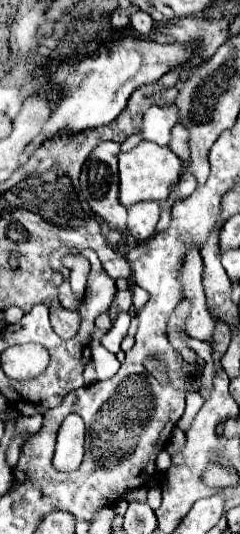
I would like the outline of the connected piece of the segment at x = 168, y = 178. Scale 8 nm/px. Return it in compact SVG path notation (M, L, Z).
M142 141L130 153L118 153L118 199L124 207L130 207L138 201L164 201L170 193L170 185L180 181L182 161L168 149L150 141Z

